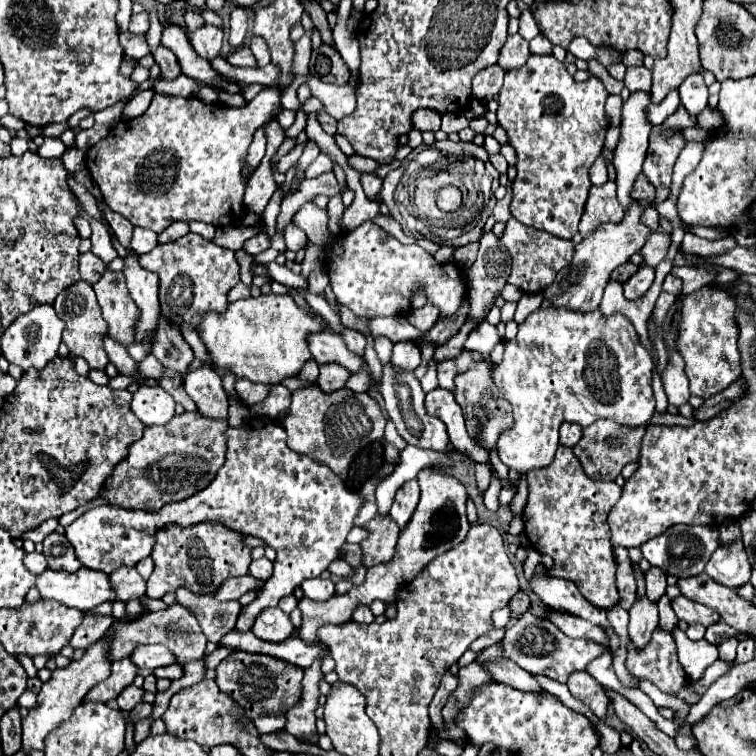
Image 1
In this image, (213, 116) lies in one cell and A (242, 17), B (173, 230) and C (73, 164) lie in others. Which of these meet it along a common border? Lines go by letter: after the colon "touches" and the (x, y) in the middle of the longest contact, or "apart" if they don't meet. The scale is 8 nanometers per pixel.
A: apart
B: touches (171, 223)
C: touches (84, 160)

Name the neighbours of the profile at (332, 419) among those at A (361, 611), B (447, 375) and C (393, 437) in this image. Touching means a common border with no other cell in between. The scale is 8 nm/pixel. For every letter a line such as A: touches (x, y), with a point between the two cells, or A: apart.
A: apart
B: apart
C: touches (384, 428)

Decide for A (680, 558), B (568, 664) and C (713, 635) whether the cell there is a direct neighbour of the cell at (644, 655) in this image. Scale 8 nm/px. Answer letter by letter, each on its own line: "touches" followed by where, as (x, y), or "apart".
A: apart
B: apart
C: apart

